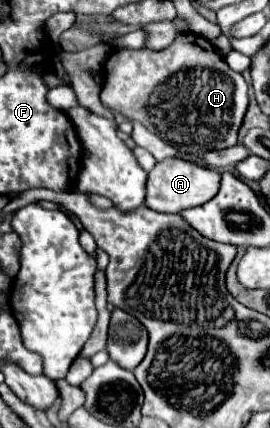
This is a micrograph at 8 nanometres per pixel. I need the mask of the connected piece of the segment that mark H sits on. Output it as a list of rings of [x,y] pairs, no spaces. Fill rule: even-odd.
[[[180,32],[176,34],[176,40],[160,52],[144,48],[142,50],[116,48],[116,52],[106,60],[102,72],[104,86],[100,92],[100,102],[110,110],[124,114],[130,122],[138,120],[142,126],[146,126],[148,132],[176,146],[182,154],[200,156],[204,152],[222,150],[236,144],[238,128],[242,124],[248,106],[248,84],[242,78],[242,74],[228,68],[228,64],[222,60],[222,56],[208,40],[196,34],[192,34],[190,38],[190,34]]]

